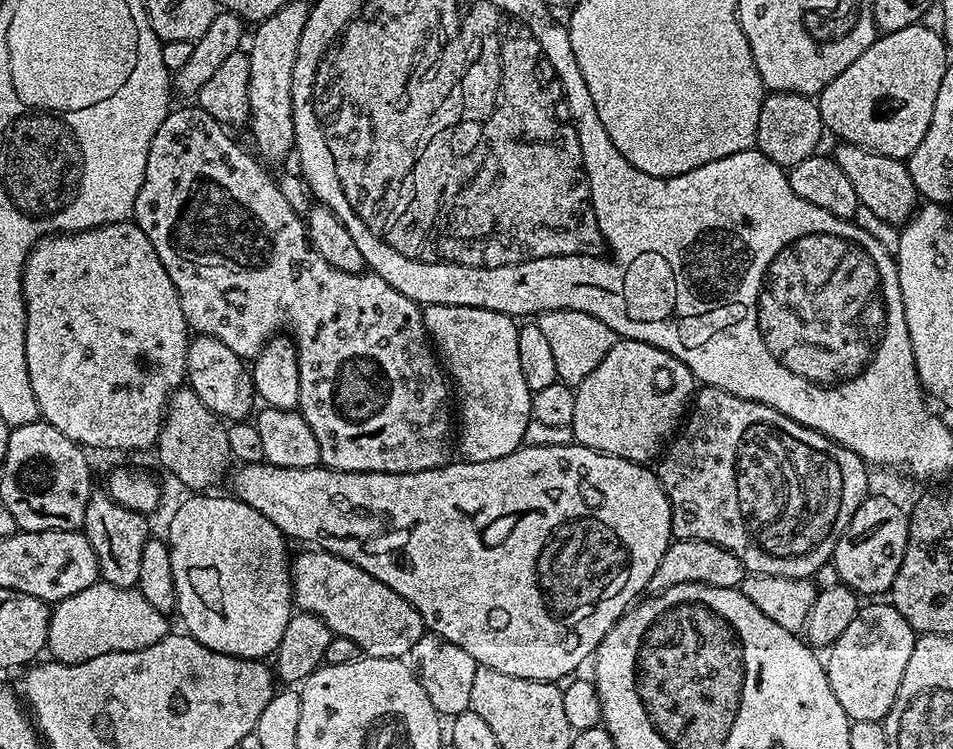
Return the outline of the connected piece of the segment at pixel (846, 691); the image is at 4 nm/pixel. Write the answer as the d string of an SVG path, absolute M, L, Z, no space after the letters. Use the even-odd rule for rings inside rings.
M868 602L859 614L842 630L838 639L826 652L826 667L830 690L838 698L842 710L846 710L849 721L876 720L884 717L898 698L898 686L902 686L902 674L910 662L918 633L898 614L891 602Z

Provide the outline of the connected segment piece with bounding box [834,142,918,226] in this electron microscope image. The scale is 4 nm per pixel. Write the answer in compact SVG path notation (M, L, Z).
M840 142L835 146L836 165L844 171L846 178L850 178L850 186L854 186L858 204L878 214L888 224L903 225L918 207L918 193L908 173L907 163L877 152L868 152L857 144Z

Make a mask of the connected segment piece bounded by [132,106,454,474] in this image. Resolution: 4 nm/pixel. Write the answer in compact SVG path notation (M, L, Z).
M198 106L192 108L176 108L173 107L167 118L162 122L162 126L158 126L158 134L154 134L154 142L150 142L150 154L146 158L146 178L142 182L142 190L138 190L138 198L132 207L132 216L134 222L142 230L142 234L146 234L146 238L150 238L150 246L154 246L154 254L158 254L158 258L162 262L162 266L166 266L166 274L170 274L170 282L174 282L174 290L178 290L178 298L182 302L182 314L186 318L189 329L193 333L209 336L210 338L218 338L218 342L230 346L230 350L234 350L234 354L238 354L241 360L251 362L255 360L257 354L264 349L265 344L272 339L273 336L283 333L287 330L292 339L296 341L296 353L298 354L298 370L300 371L300 415L306 418L306 422L310 426L310 430L314 430L314 438L318 438L318 446L320 447L320 464L326 468L333 468L335 472L393 472L394 474L402 474L403 472L421 472L422 470L434 470L441 468L444 464L449 463L451 452L454 452L454 412L448 409L448 404L444 399L450 396L450 384L446 379L446 373L442 367L441 361L438 359L437 353L434 351L433 345L428 338L428 331L424 328L424 313L421 305L415 300L406 298L406 294L402 294L398 290L394 290L394 286L390 286L382 279L381 276L373 274L371 271L363 272L347 272L346 270L338 270L334 266L330 266L330 262L326 262L321 258L314 249L312 249L312 241L308 239L305 221L290 208L290 204L282 196L282 190L279 189L277 181L272 180L272 176L267 172L269 169L251 151L240 152L240 148L227 136L225 125L219 124L214 117L206 114L206 110L202 110Z

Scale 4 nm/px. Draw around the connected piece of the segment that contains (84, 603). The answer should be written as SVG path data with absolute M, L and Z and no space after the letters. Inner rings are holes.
M103 582L86 586L79 594L58 601L51 614L46 648L49 653L52 651L51 659L61 664L86 662L98 658L98 654L137 652L170 635L169 617L154 610L140 591Z

